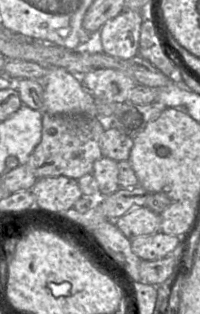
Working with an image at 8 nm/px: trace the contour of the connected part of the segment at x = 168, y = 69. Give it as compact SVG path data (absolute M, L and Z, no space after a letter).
M145 17L140 29L138 55L149 61L175 84L183 84L181 70L166 56L153 22Z

